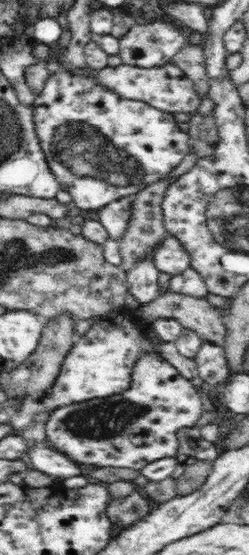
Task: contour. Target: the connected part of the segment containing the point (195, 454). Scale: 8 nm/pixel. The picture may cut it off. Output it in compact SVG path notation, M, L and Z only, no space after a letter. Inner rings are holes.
M193 427L183 429L177 435L179 448L175 457L180 465L188 467L201 462L201 460L212 462L220 453L219 447L216 444L201 437L199 429Z

